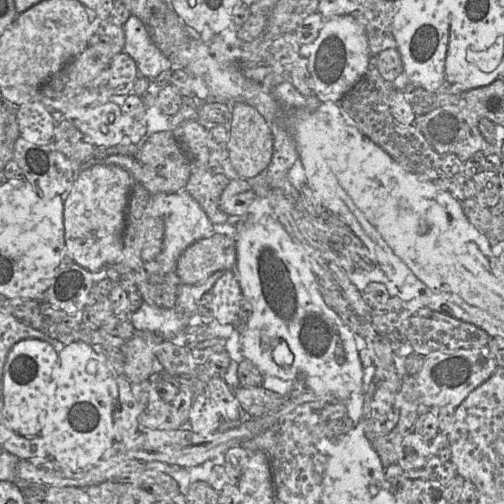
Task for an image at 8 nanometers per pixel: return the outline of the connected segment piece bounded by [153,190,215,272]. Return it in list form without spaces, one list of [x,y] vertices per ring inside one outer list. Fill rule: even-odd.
[[[185,190],[175,193],[153,194],[154,206],[164,220],[164,240],[161,253],[155,259],[166,272],[176,272],[181,254],[194,242],[215,233],[215,227],[200,204]]]

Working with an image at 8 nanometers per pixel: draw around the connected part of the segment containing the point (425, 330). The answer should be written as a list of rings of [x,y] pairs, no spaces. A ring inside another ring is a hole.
[[[378,265],[373,270],[355,268],[351,273],[347,274],[358,291],[362,294],[362,297],[364,289],[371,282],[380,282],[386,286],[390,299],[384,312],[390,316],[390,320],[393,322],[394,327],[399,331],[399,337],[397,337],[397,339],[407,339],[415,354],[425,357],[434,351],[473,349],[487,346],[489,342],[490,336],[483,329],[474,324],[431,310],[421,302],[409,302],[399,297],[398,295],[400,295],[400,292],[398,288]]]

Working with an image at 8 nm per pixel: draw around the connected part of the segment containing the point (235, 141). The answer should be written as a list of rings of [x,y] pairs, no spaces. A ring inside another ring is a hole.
[[[244,101],[233,104],[228,153],[230,163],[240,178],[250,179],[267,172],[273,155],[273,142],[270,125],[253,106]]]

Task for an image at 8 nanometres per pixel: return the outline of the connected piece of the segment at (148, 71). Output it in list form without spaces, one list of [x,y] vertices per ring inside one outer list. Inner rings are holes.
[[[131,15],[123,29],[124,52],[136,62],[140,76],[152,81],[163,71],[172,71],[173,62],[155,45],[149,29],[138,17]]]

